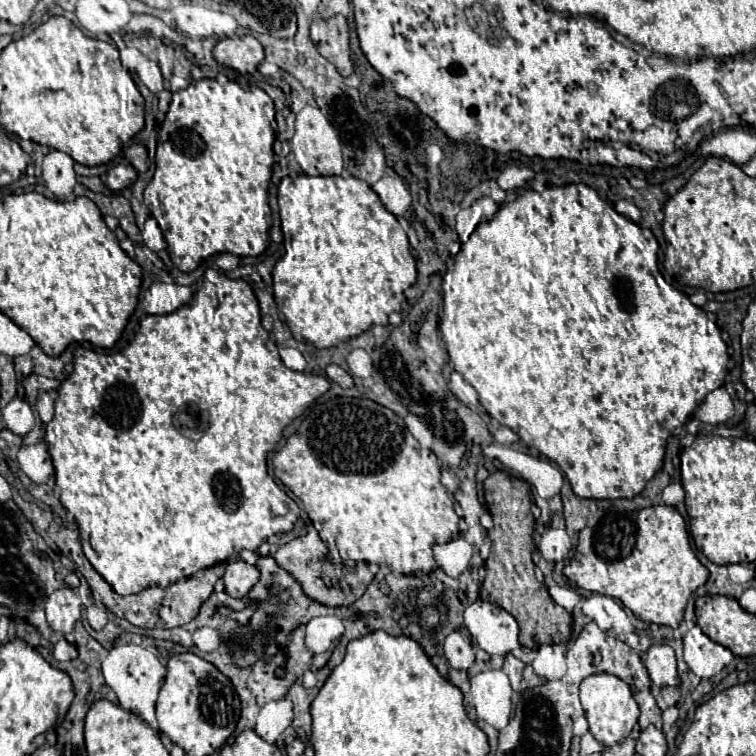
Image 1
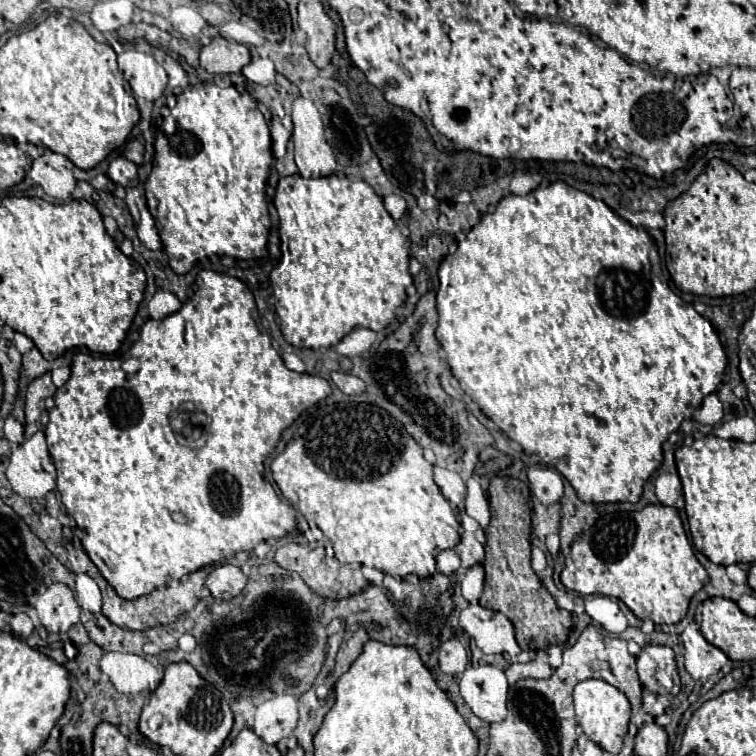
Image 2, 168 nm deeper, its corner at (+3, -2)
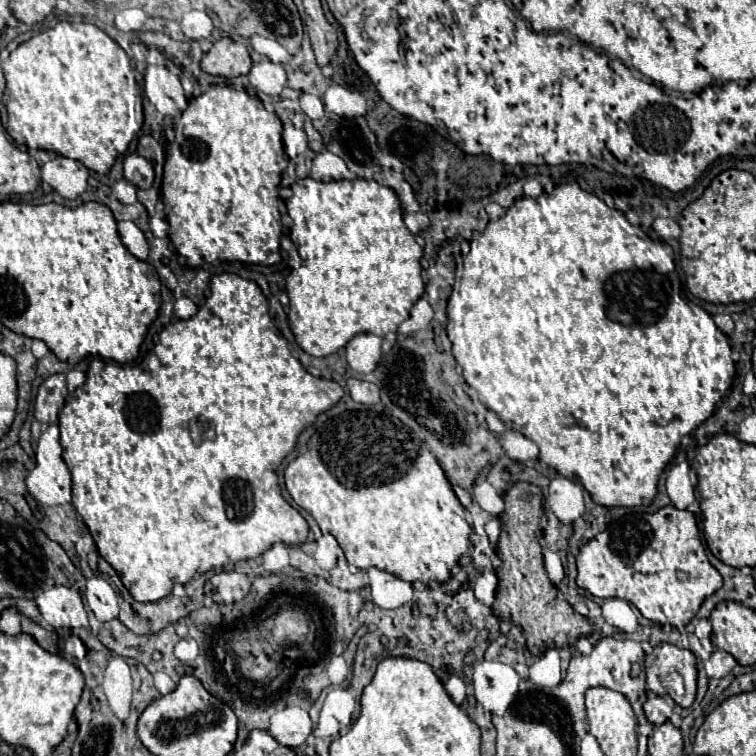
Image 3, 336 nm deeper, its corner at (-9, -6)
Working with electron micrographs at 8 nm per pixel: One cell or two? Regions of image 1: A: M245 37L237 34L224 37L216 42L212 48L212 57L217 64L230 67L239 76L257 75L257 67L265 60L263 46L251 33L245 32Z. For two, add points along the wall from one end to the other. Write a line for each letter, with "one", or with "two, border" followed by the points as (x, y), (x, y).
A: one

